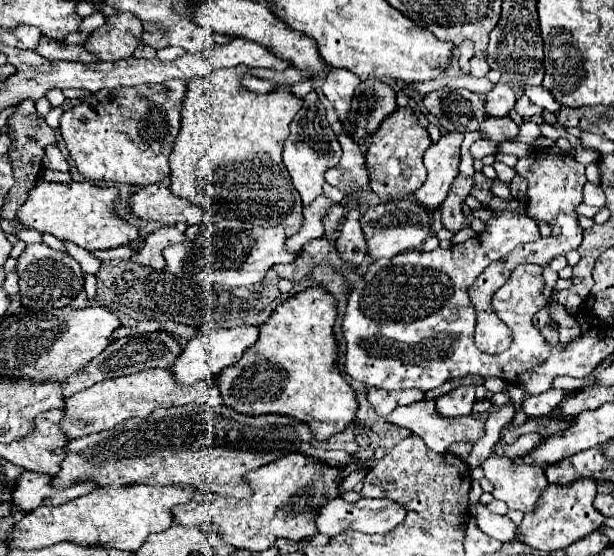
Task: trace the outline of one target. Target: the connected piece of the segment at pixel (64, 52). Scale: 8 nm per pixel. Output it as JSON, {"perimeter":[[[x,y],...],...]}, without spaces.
{"perimeter":[[[40,37],[40,45],[34,51],[42,55],[46,61],[98,61],[92,53],[84,49],[84,45],[64,45],[62,41],[50,37]]]}

